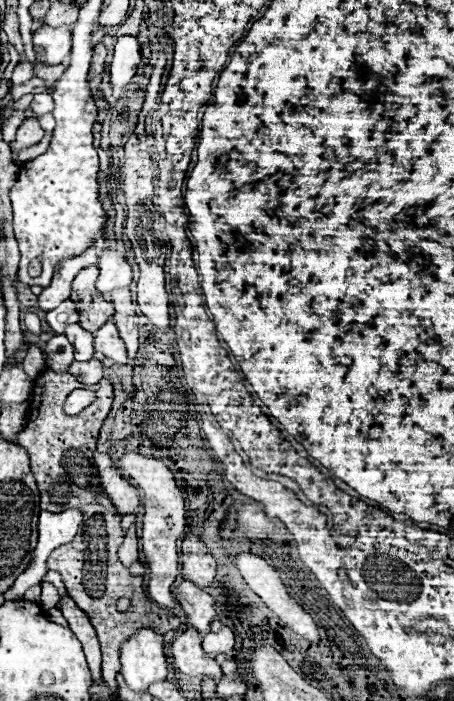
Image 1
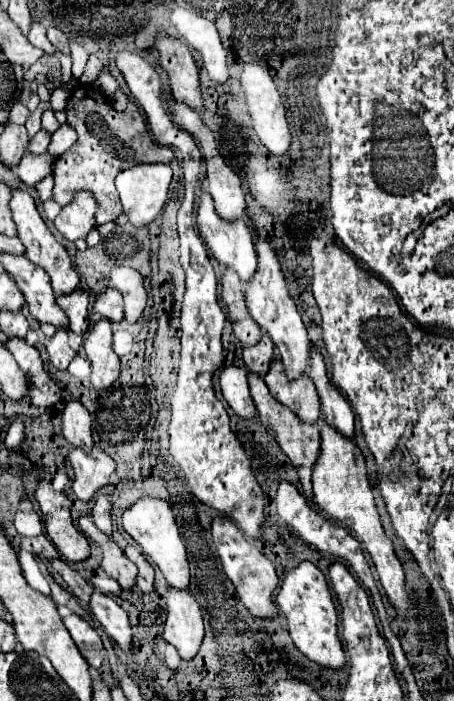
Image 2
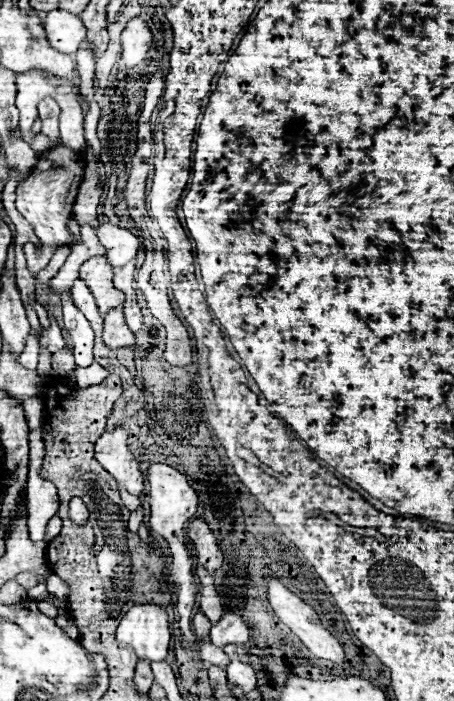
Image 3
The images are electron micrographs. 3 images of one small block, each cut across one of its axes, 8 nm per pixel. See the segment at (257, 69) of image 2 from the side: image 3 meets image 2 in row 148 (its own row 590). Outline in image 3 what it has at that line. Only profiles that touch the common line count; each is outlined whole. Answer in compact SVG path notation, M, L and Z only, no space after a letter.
M268 578L268 600L270 600L270 606L272 606L274 614L306 644L306 648L308 648L316 658L330 660L330 662L334 662L334 664L344 664L346 656L344 656L342 644L322 626L320 616L312 610L312 606L308 606L308 604L306 604L304 600L300 600L296 594L292 594L290 590L286 590L276 578Z

